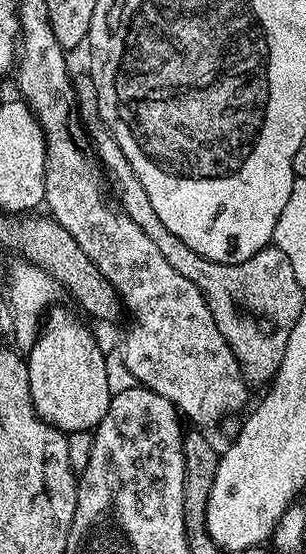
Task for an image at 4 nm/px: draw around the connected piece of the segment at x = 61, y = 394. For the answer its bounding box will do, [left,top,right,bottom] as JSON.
[25,307,110,432]

